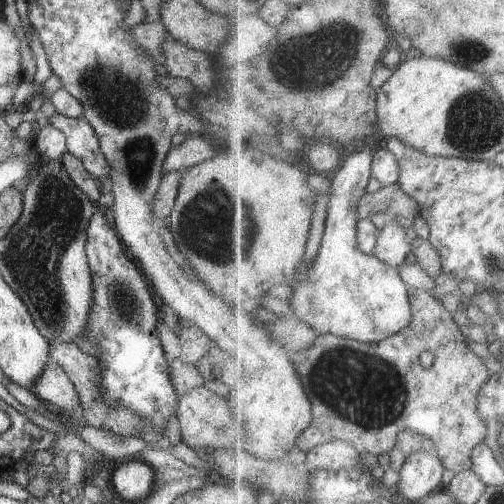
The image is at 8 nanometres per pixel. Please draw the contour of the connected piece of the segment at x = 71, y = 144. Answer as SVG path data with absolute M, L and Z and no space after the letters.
M58 113L48 118L48 122L65 134L67 152L82 161L100 186L109 185L109 164L100 152L98 137L89 122L84 118L73 119Z

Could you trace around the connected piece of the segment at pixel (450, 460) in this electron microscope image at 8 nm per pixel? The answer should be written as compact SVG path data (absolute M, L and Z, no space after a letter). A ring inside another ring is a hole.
M418 287L409 289L413 302L412 322L402 332L388 337L385 341L366 343L330 333L320 335L315 345L306 350L291 351L298 374L309 391L309 397L313 399L313 425L306 430L297 444L305 453L308 454L318 445L332 441L348 441L360 452L370 452L377 457L384 456L397 448L400 433L412 429L429 436L437 444L437 452L444 466L455 474L473 468L471 454L478 445L486 442L490 430L479 411L479 396L482 387L493 374L484 364L484 359L468 346L469 340L462 334L462 328L454 320L454 312L450 312L442 304L442 298L434 298L428 289ZM424 352L431 352L436 356L430 368L424 366L422 359Z

